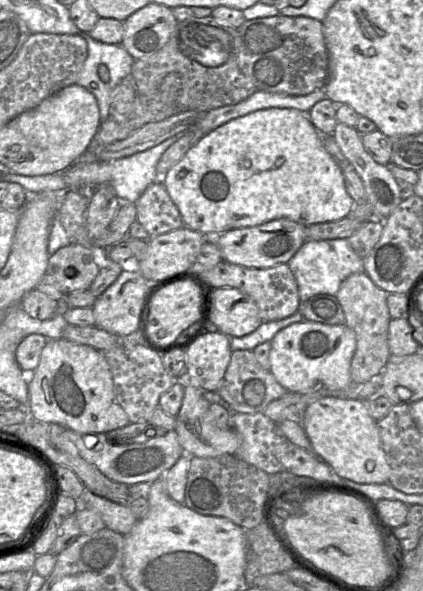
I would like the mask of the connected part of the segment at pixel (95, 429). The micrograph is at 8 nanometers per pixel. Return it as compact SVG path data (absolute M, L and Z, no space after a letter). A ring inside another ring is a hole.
M65 338L48 339L47 343L45 344L45 346L41 351L40 361L37 368L34 370L33 379L28 384L28 392L29 392L28 404L27 406L22 407L26 407L28 409L32 418L43 422L56 423L81 434L105 433L114 429L124 427L130 423L127 414L116 401L112 374L103 353L89 345L74 343Z

